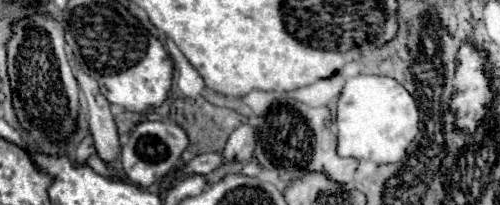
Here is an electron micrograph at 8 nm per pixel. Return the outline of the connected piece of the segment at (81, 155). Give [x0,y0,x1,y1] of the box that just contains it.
[74,135,96,163]

